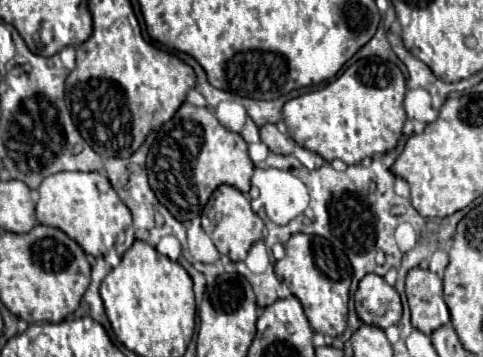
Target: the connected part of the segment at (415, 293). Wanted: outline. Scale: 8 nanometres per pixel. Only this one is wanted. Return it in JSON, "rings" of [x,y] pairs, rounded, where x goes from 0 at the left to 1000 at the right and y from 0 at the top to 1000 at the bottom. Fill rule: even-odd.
{"rings":[[[878,748],[849,754],[841,773],[841,832],[853,910],[890,938],[899,922],[932,905],[932,877],[915,832],[915,782]]]}

